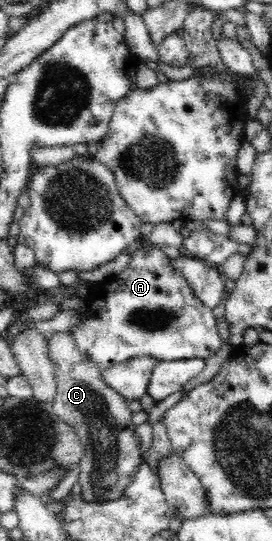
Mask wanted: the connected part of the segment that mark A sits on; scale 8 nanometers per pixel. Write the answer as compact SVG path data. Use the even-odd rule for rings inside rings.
M144 245L133 253L129 265L120 274L89 287L89 292L84 297L85 306L76 309L81 320L70 329L80 353L105 370L136 356L150 356L158 362L208 359L222 349L226 340L220 337L216 327L218 311L210 309L195 296L181 273L171 268L170 261L172 259L164 255L158 246Z

